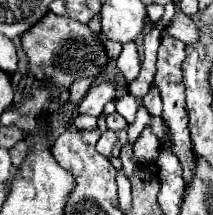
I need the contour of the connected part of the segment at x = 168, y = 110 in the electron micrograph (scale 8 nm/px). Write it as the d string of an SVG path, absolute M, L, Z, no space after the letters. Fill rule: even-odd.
M162 36L160 38L160 46L158 46L158 72L154 76L154 84L160 90L162 96L162 118L168 126L168 138L172 140L172 150L176 152L176 156L182 162L184 168L184 180L188 182L194 174L194 158L192 158L192 146L190 146L190 132L188 132L188 114L186 114L186 104L184 104L184 82L182 82L182 70L180 64L184 62L186 52L184 52L184 42L172 38L172 36Z

